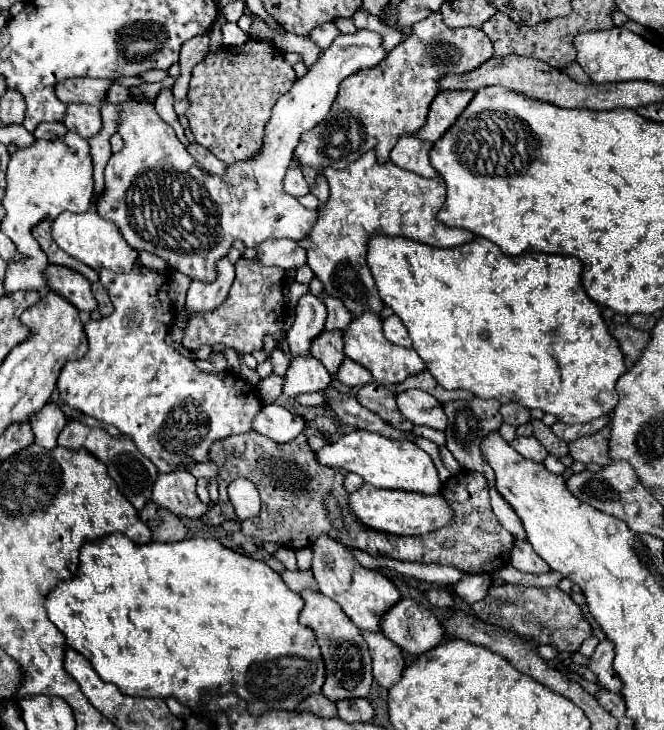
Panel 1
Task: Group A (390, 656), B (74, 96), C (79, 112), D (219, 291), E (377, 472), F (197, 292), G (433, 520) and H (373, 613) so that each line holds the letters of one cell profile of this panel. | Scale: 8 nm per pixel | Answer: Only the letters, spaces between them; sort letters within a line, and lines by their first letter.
A
B
C
D F
E
G
H

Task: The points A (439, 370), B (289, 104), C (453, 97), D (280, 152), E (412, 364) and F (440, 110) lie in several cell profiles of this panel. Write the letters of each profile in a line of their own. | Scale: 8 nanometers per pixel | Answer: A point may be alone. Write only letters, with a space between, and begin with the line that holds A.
A
B D
C F
E

